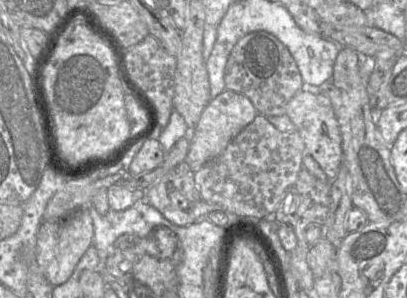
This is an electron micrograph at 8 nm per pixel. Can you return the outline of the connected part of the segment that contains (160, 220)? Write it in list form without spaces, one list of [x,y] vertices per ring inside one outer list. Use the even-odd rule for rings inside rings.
[[[145,200],[139,201],[133,206],[131,206],[128,209],[125,210],[110,210],[106,214],[100,214],[96,211],[96,209],[92,206],[88,207],[89,214],[92,218],[93,222],[93,228],[94,228],[94,237],[93,237],[93,246],[97,249],[99,252],[100,258],[105,259],[107,255],[110,255],[112,253],[112,248],[114,245],[115,240],[123,235],[123,234],[133,234],[140,237],[147,237],[151,234],[151,232],[157,227],[157,226],[174,226],[178,227],[171,222],[169,222],[156,208],[151,206],[148,202]]]

